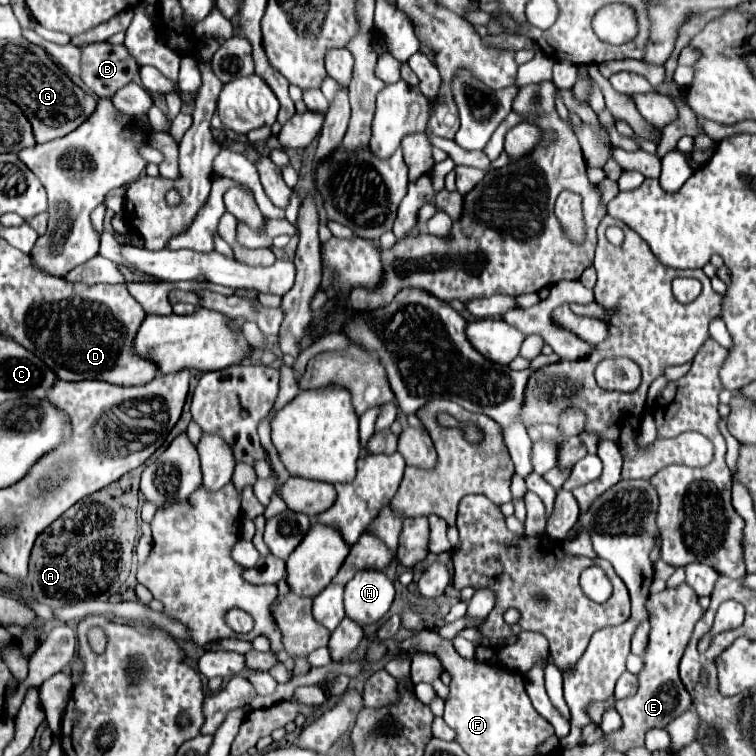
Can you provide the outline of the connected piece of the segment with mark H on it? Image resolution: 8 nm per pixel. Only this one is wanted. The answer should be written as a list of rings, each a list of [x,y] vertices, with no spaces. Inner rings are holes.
[[[363,570],[345,586],[345,614],[359,626],[375,624],[389,612],[393,596],[393,582],[383,572]]]

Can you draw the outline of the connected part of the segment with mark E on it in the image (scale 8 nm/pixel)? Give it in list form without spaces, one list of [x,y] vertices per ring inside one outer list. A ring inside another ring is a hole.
[[[685,582],[679,584],[677,588],[665,588],[663,592],[651,594],[647,610],[651,632],[649,646],[643,658],[645,668],[639,674],[639,692],[625,700],[617,700],[617,712],[623,718],[623,728],[613,734],[607,734],[611,746],[615,746],[621,752],[633,746],[643,746],[643,738],[649,728],[665,728],[673,718],[677,718],[691,706],[691,696],[683,688],[679,678],[679,660],[693,634],[695,622],[699,622],[705,610],[699,606],[697,594]]]

